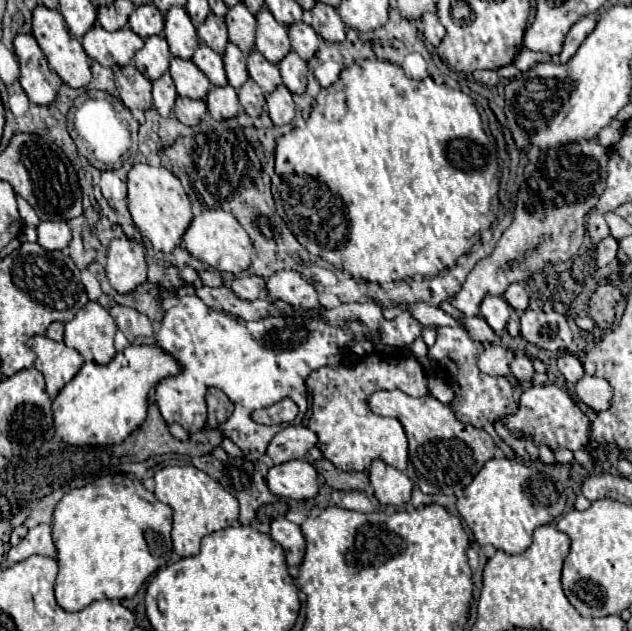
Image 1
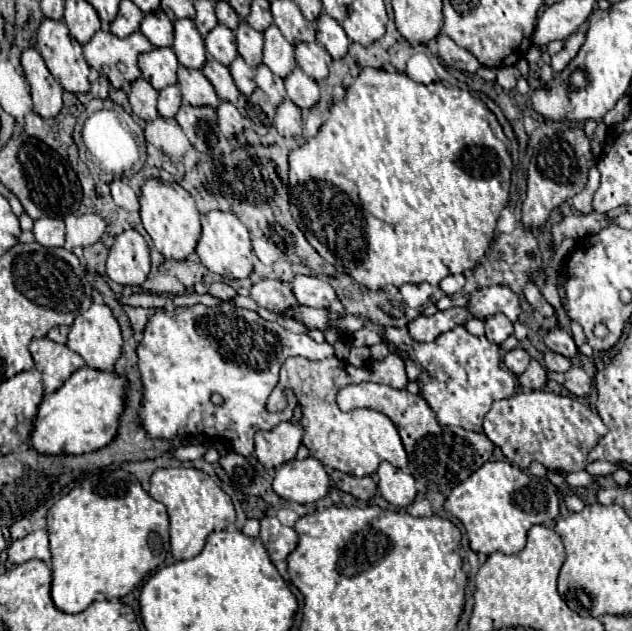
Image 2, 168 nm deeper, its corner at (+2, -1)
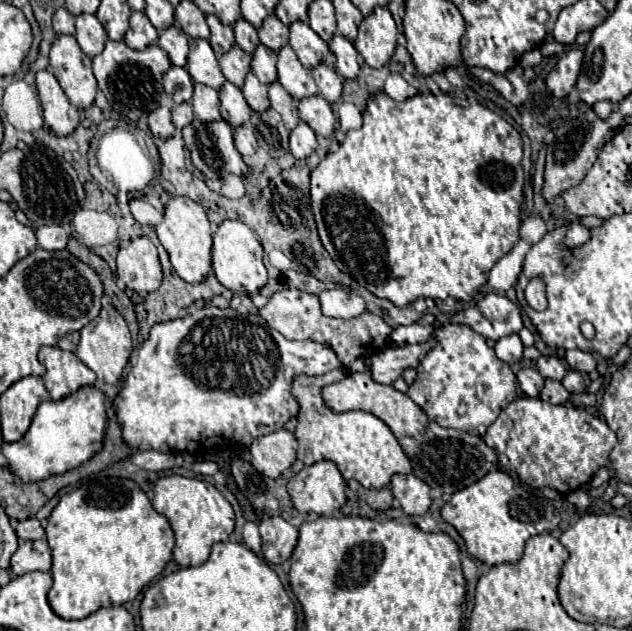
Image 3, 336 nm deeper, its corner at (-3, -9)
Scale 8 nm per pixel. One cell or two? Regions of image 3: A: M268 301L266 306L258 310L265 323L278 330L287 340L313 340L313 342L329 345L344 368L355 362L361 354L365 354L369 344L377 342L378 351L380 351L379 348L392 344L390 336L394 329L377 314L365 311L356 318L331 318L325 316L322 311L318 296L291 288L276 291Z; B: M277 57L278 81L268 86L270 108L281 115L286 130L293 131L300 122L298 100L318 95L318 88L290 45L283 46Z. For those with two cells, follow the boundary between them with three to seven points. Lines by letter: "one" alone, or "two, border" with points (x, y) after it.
A: one
B: two, border (278, 81), (287, 92), (297, 101)

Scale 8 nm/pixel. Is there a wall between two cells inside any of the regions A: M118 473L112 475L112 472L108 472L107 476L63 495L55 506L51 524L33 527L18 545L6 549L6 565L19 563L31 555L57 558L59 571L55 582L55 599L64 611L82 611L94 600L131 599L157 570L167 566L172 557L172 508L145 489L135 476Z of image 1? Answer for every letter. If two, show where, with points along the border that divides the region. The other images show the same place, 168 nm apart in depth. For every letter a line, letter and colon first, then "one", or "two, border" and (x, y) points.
A: two, border (51, 524), (51, 536), (57, 557)

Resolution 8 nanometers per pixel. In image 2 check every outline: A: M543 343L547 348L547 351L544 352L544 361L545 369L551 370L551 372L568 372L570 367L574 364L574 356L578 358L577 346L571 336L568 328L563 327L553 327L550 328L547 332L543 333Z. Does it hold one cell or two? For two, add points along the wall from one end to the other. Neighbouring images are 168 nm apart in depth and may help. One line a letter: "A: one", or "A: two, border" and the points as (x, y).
A: two, border (547, 350), (556, 351), (572, 360)

